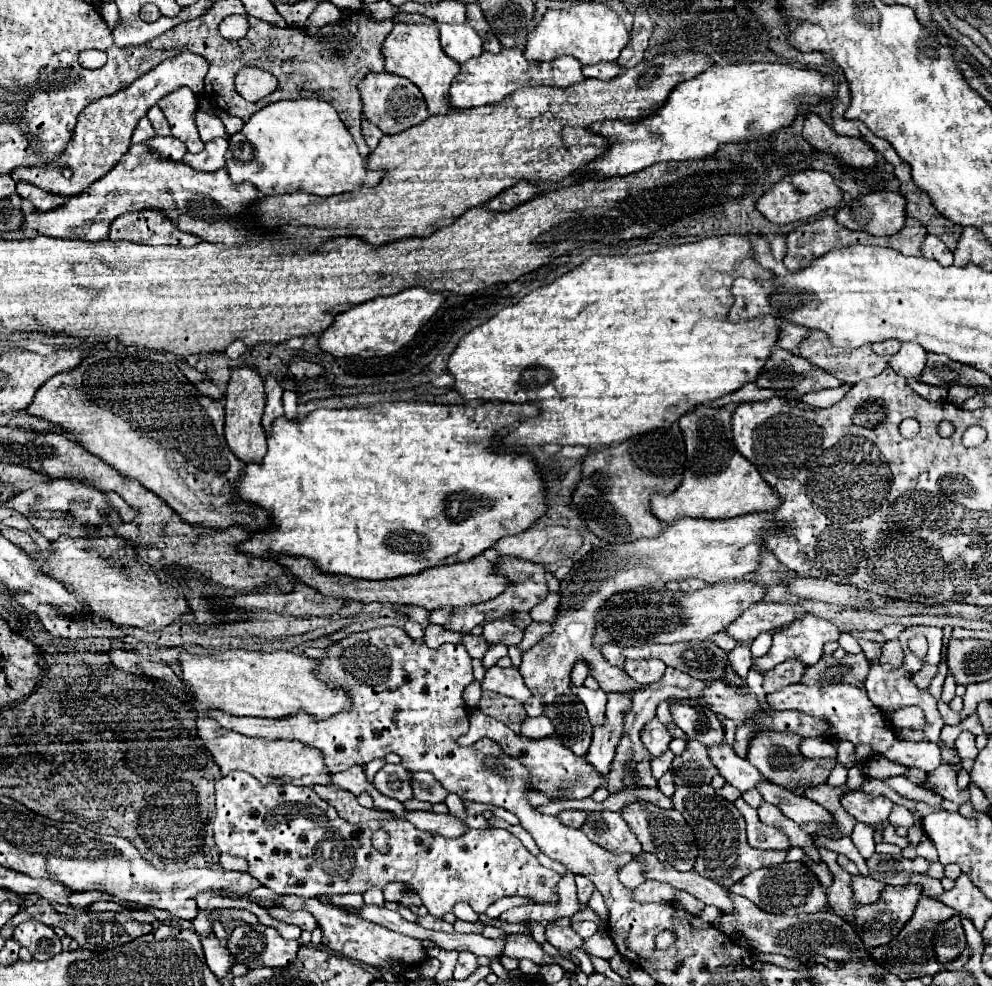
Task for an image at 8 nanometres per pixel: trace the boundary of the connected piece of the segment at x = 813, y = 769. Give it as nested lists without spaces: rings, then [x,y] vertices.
[[[758,732],[752,736],[750,748],[748,748],[748,762],[760,770],[760,774],[782,786],[782,788],[798,788],[798,786],[816,786],[816,784],[824,784],[836,764],[834,758],[818,758],[818,760],[802,760],[800,756],[800,738],[790,734],[790,732]]]

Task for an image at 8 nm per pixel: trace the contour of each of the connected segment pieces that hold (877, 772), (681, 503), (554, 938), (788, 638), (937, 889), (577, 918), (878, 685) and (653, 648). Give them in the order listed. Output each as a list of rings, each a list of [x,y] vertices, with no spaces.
[[[872,758],[872,760],[866,762],[864,772],[866,772],[866,776],[870,776],[870,778],[886,780],[886,778],[890,778],[890,776],[902,776],[902,774],[906,772],[906,768],[900,766],[900,764],[894,764],[894,762],[890,762],[890,760],[886,760],[886,758]]]
[[[698,406],[680,418],[686,442],[686,472],[676,492],[668,496],[652,496],[652,512],[660,522],[672,524],[680,518],[734,518],[742,514],[776,510],[782,498],[760,478],[760,472],[734,448],[732,410]]]
[[[556,924],[546,926],[546,940],[564,952],[572,952],[574,948],[582,948],[582,938],[572,928],[562,928]]]
[[[812,614],[800,616],[800,618],[794,620],[794,624],[790,624],[784,632],[774,634],[774,642],[772,642],[770,650],[768,650],[762,658],[758,658],[758,660],[752,664],[752,668],[754,668],[756,672],[760,672],[760,674],[766,674],[770,668],[774,668],[776,664],[782,664],[782,662],[786,662],[786,660],[800,660],[806,668],[808,668],[808,666],[814,666],[814,664],[822,658],[822,654],[824,654],[822,646],[824,646],[826,642],[838,640],[838,636],[840,636],[840,630],[838,630],[834,624],[830,624],[828,620],[820,620],[820,618],[812,616]]]
[[[912,876],[912,882],[920,882],[922,886],[924,886],[924,890],[930,890],[930,896],[932,898],[936,898],[936,896],[940,896],[944,890],[942,890],[942,884],[940,884],[940,880],[936,880],[936,878],[930,878],[930,876]]]
[[[586,908],[585,910],[581,910],[577,912],[574,916],[570,918],[571,923],[580,922],[580,921],[592,921],[594,922],[598,927],[603,927],[603,924],[599,920],[597,914],[591,909]]]
[[[890,640],[882,646],[882,654],[878,660],[870,662],[870,672],[868,672],[868,678],[866,678],[866,690],[868,690],[868,696],[870,700],[882,708],[882,710],[888,710],[888,712],[896,712],[904,706],[910,706],[910,704],[916,704],[924,710],[924,718],[926,718],[926,726],[924,726],[924,734],[929,741],[937,743],[941,748],[941,760],[942,763],[952,764],[957,772],[962,768],[962,763],[960,757],[957,755],[957,752],[947,746],[944,746],[940,742],[940,732],[942,726],[944,726],[944,720],[936,708],[936,700],[928,694],[928,692],[920,692],[912,678],[906,676],[902,672],[902,648],[900,648],[900,642],[898,640]]]
[[[712,640],[630,646],[624,648],[622,654],[626,658],[658,658],[666,666],[704,682],[722,678],[728,662],[726,652],[722,652],[722,648],[718,648]]]

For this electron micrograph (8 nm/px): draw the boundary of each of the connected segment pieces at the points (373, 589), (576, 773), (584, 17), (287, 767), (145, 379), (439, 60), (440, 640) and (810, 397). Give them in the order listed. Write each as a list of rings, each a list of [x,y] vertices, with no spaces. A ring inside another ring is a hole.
[[[276,556],[276,560],[284,568],[288,568],[296,578],[300,578],[304,584],[316,588],[320,594],[328,598],[342,598],[342,600],[356,600],[356,602],[390,602],[390,604],[400,604],[400,606],[412,604],[412,606],[422,606],[426,610],[480,604],[490,598],[496,598],[508,584],[502,576],[496,574],[496,564],[488,562],[484,556],[472,558],[468,562],[460,562],[460,564],[428,568],[414,576],[400,576],[400,578],[382,580],[382,582],[358,580],[358,578],[340,576],[340,574],[324,574],[316,568],[316,564],[310,558]]]
[[[474,712],[470,714],[470,730],[466,736],[460,738],[460,742],[476,742],[476,738],[490,738],[494,740],[506,754],[518,758],[528,774],[530,774],[530,788],[538,790],[554,800],[570,800],[570,798],[588,798],[592,796],[592,792],[604,784],[604,778],[598,776],[598,772],[584,760],[578,758],[570,752],[570,748],[566,748],[556,736],[548,736],[548,738],[522,738],[518,734],[514,734],[510,728],[506,728],[506,724],[482,714],[482,712]]]
[[[578,2],[570,8],[548,10],[542,22],[528,34],[524,56],[530,62],[548,62],[558,56],[574,56],[582,64],[598,64],[598,62],[616,62],[624,46],[628,44],[628,30],[620,16],[608,8],[606,4],[594,2]]]
[[[202,716],[196,720],[196,730],[206,748],[212,752],[216,764],[220,766],[222,774],[228,776],[234,770],[242,770],[252,774],[260,784],[270,784],[270,782],[290,782],[294,786],[330,786],[330,772],[322,760],[322,754],[314,748],[306,748],[300,742],[290,742],[290,740],[260,740],[260,738],[250,738],[242,736],[238,732],[230,732],[222,726],[218,726],[216,720]]]
[[[142,346],[98,350],[94,356],[86,356],[78,368],[52,376],[36,392],[28,414],[54,422],[70,432],[78,444],[90,454],[100,456],[106,464],[114,466],[126,478],[138,480],[160,496],[184,522],[214,530],[226,530],[230,526],[244,526],[252,532],[272,526],[270,514],[234,496],[238,476],[246,466],[230,452],[224,440],[224,406],[194,388],[162,352],[150,352]]]
[[[396,22],[390,36],[384,40],[384,70],[396,76],[404,76],[412,80],[426,98],[428,110],[432,116],[448,114],[448,88],[454,76],[460,70],[460,64],[448,58],[440,46],[438,26],[436,24],[402,24]]]
[[[428,624],[428,626],[424,628],[424,642],[426,642],[428,648],[440,648],[440,646],[446,644],[446,642],[458,644],[460,638],[462,638],[462,634],[450,632],[450,630],[446,630],[446,628],[442,628],[442,626],[436,626],[436,624]]]
[[[842,384],[840,388],[832,388],[832,390],[820,390],[820,392],[810,392],[807,394],[796,394],[798,400],[814,406],[814,408],[830,408],[834,406],[846,392],[850,390],[848,384]]]

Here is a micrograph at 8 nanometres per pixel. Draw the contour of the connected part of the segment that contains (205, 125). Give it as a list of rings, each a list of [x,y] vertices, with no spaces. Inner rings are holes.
[[[196,110],[194,114],[194,122],[196,122],[196,128],[198,128],[198,134],[200,134],[200,140],[203,143],[210,142],[214,138],[230,138],[224,130],[224,124],[218,116],[212,116],[212,114],[206,114],[204,110]]]

